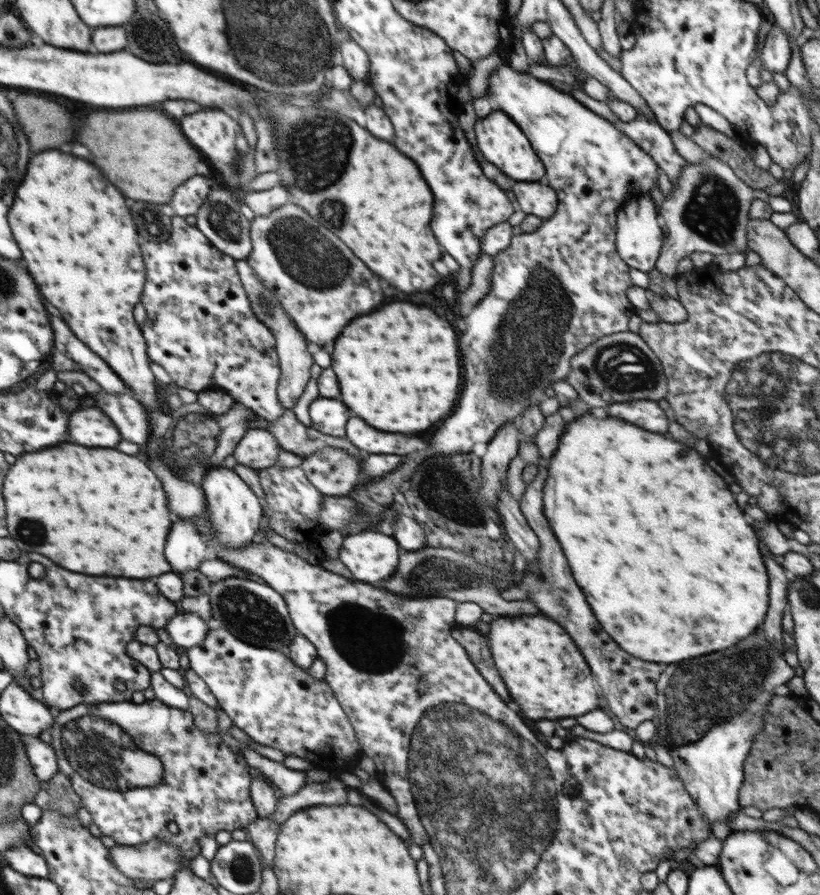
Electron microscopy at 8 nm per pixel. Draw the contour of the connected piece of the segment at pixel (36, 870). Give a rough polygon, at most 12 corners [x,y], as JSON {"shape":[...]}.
{"shape":[[18,845],[2,855],[23,876],[48,879],[46,859]]}

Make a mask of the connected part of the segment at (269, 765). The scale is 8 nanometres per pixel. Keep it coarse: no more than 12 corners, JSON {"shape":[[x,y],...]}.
{"shape":[[248,745],[243,757],[283,797],[306,784],[304,771],[264,757]]}

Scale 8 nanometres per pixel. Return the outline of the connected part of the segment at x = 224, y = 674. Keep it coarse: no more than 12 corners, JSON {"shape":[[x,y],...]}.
{"shape":[[209,629],[189,666],[254,742],[351,780],[325,678]]}

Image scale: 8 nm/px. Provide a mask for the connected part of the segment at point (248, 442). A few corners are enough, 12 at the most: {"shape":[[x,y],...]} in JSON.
{"shape":[[263,428],[248,429],[236,462],[252,469],[275,466],[281,446]]}

